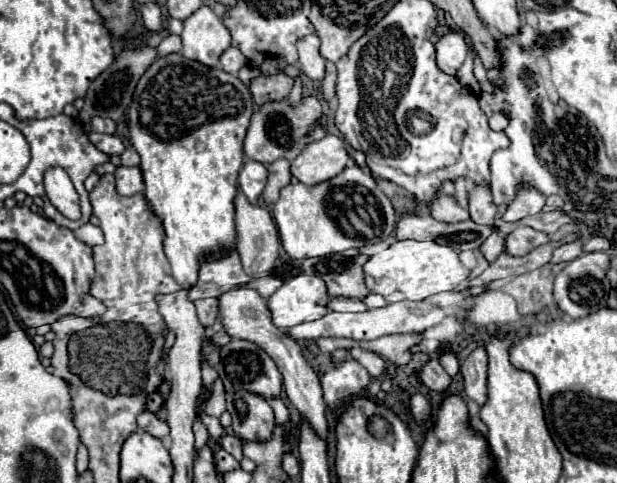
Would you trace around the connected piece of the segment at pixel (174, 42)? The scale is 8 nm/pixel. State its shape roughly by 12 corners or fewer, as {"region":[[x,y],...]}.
{"region":[[176,34],[160,42],[160,56],[182,50],[182,40]]}

